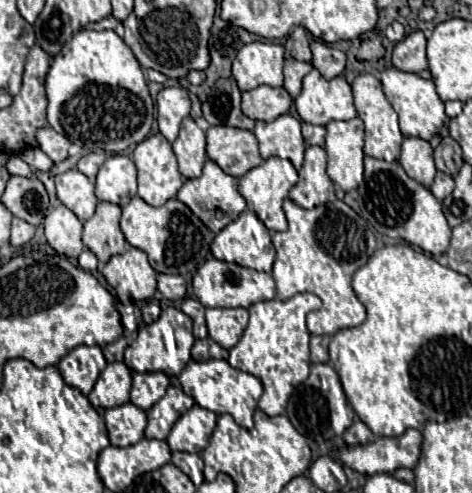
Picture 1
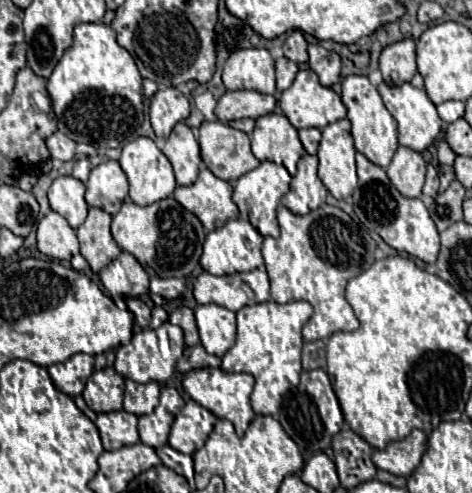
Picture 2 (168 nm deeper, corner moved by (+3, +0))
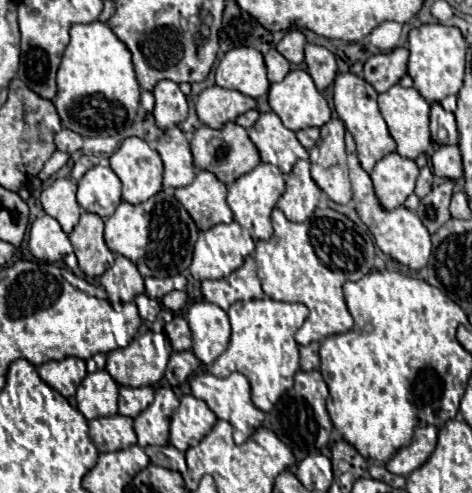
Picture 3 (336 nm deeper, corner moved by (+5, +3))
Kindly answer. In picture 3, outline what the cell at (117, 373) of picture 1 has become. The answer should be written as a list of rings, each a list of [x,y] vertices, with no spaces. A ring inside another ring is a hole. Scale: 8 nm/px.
[[[106,370],[86,374],[78,386],[76,402],[86,420],[114,416],[118,412],[118,384]]]

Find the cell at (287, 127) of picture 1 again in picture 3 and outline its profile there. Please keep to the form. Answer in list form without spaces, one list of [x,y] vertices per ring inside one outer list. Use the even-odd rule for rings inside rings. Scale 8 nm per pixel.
[[[274,112],[260,114],[258,122],[248,128],[248,136],[256,144],[262,162],[278,166],[282,174],[288,174],[296,160],[308,158],[308,152],[298,142],[296,134],[288,130]]]

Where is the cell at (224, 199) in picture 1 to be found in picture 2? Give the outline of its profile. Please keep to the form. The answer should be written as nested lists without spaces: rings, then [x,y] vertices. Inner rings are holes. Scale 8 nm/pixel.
[[[204,165],[196,183],[188,187],[176,187],[174,199],[178,199],[178,203],[182,203],[182,207],[186,207],[190,213],[198,215],[206,231],[214,231],[228,219],[238,217],[238,207],[232,201],[232,185],[216,177]]]

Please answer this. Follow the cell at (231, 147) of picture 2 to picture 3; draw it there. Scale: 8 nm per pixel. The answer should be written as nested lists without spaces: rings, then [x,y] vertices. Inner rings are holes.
[[[228,122],[222,130],[214,130],[210,126],[200,126],[194,132],[194,138],[190,142],[190,150],[192,150],[194,166],[198,170],[212,172],[226,186],[230,186],[234,180],[238,180],[240,176],[244,176],[246,172],[250,172],[254,166],[260,164],[260,156],[256,152],[256,146],[248,138],[248,132],[242,126],[238,126],[236,122]]]

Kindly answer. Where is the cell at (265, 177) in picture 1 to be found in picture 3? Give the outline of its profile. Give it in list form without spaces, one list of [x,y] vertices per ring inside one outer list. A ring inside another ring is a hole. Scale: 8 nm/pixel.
[[[258,164],[254,170],[248,174],[240,176],[230,188],[228,188],[228,206],[234,212],[234,220],[252,236],[252,240],[270,240],[274,234],[272,222],[270,222],[270,212],[274,210],[278,198],[284,192],[284,174],[272,166],[272,164]]]

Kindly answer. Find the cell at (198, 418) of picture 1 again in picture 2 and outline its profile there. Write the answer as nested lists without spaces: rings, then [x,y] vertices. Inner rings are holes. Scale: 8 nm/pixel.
[[[190,399],[174,419],[168,445],[180,453],[192,455],[206,443],[214,423],[216,417]]]

